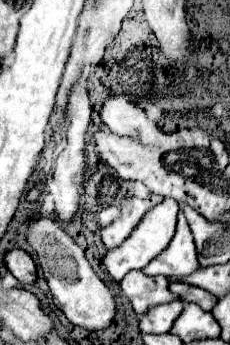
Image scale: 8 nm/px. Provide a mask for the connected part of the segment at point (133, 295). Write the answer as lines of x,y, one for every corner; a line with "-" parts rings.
130,271
120,281
120,289
130,301
136,315
144,315
144,311
148,311
148,307
152,305
170,303
176,299
176,295
168,291
166,277
148,277
142,271

